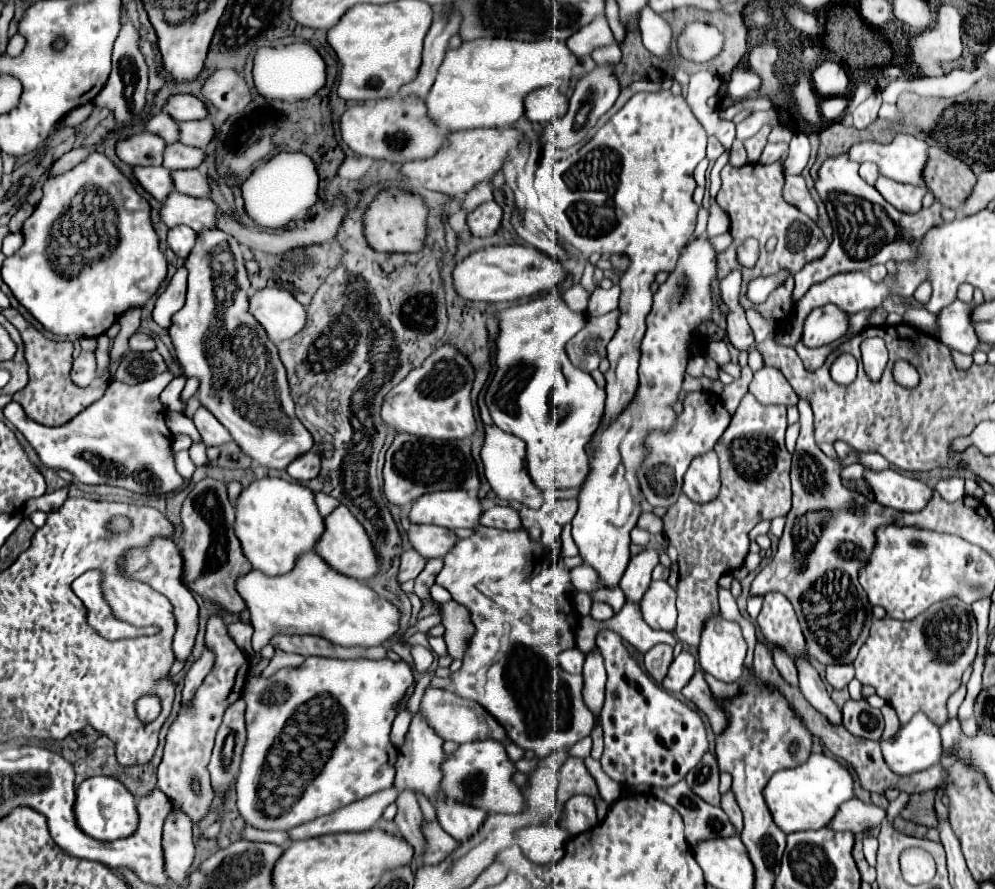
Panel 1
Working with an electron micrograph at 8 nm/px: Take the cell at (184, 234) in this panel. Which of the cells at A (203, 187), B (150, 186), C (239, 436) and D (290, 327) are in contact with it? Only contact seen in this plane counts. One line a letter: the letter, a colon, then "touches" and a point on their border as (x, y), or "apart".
A: apart
B: apart
C: touches (191, 249)
D: apart

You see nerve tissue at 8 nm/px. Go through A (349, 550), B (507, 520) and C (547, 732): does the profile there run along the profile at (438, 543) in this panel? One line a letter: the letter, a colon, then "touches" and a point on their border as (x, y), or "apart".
A: apart
B: apart
C: touches (450, 548)

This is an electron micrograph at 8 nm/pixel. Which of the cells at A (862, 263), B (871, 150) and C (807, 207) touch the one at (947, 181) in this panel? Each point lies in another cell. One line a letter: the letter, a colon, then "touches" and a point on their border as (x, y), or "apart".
A: touches (940, 203)
B: touches (925, 165)
C: apart

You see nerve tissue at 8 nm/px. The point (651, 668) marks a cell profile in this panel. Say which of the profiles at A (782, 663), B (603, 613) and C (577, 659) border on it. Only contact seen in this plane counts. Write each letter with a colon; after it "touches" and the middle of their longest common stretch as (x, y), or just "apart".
A: apart
B: apart
C: apart

